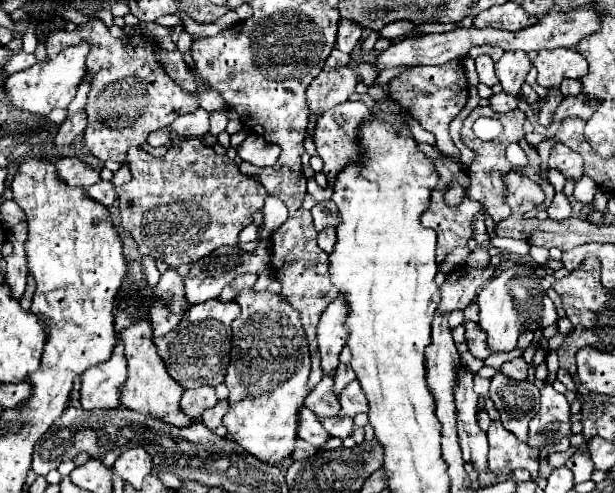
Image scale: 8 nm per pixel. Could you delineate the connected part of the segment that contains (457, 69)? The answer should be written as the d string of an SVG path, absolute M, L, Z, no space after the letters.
M451 60L443 66L407 68L399 76L391 78L387 86L391 90L389 92L391 98L397 104L405 106L405 110L411 112L411 118L415 118L425 130L435 134L437 148L441 150L441 154L447 154L453 158L461 156L461 152L455 148L453 140L449 138L449 124L459 114L459 110L467 104L467 96L469 96L469 86L467 86L467 78L465 78L461 60Z

